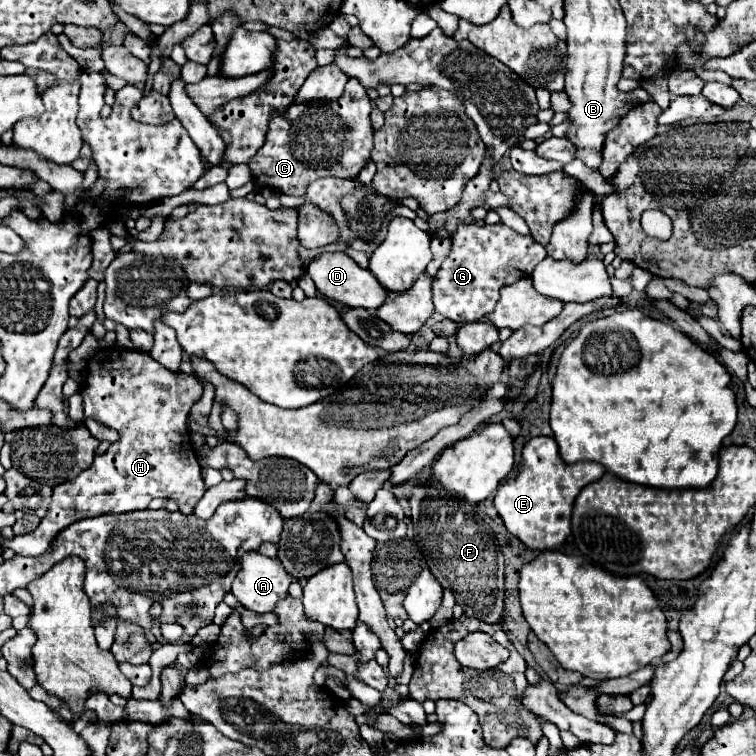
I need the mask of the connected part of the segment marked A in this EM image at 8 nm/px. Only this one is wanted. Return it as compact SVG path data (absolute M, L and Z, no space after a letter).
M251 551L243 557L243 567L233 583L231 593L239 605L253 613L269 613L275 605L287 597L291 577L283 571L277 559L269 559Z

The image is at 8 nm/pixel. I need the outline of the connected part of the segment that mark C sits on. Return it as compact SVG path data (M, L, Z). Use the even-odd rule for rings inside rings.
M349 79L345 93L335 103L303 103L291 107L291 121L285 115L273 115L267 141L259 153L251 159L249 167L259 187L271 187L285 195L305 197L307 185L321 177L343 177L359 175L367 163L367 147L373 147L373 139L367 139L367 127L371 125L367 103L371 103L367 89L357 81ZM317 125L337 125L317 127ZM347 125L347 127L341 127Z

